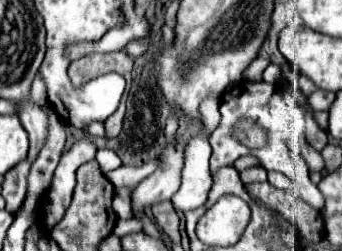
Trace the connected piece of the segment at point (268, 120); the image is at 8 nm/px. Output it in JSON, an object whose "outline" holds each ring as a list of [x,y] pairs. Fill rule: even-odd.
{"outline":[[[243,80],[241,84],[237,84],[229,92],[225,92],[219,110],[221,110],[221,122],[219,122],[219,128],[211,134],[213,154],[210,157],[210,170],[215,172],[219,166],[233,164],[239,156],[251,154],[259,160],[259,164],[263,164],[265,170],[283,172],[291,180],[291,184],[299,192],[299,196],[309,206],[323,210],[323,206],[325,206],[323,194],[309,180],[309,170],[301,156],[301,144],[305,140],[305,114],[293,96],[275,88],[275,84],[267,84],[267,82],[255,84],[255,82]],[[243,118],[257,122],[269,134],[269,140],[263,148],[241,148],[241,142],[235,138],[235,128],[237,128],[237,122]]]}

